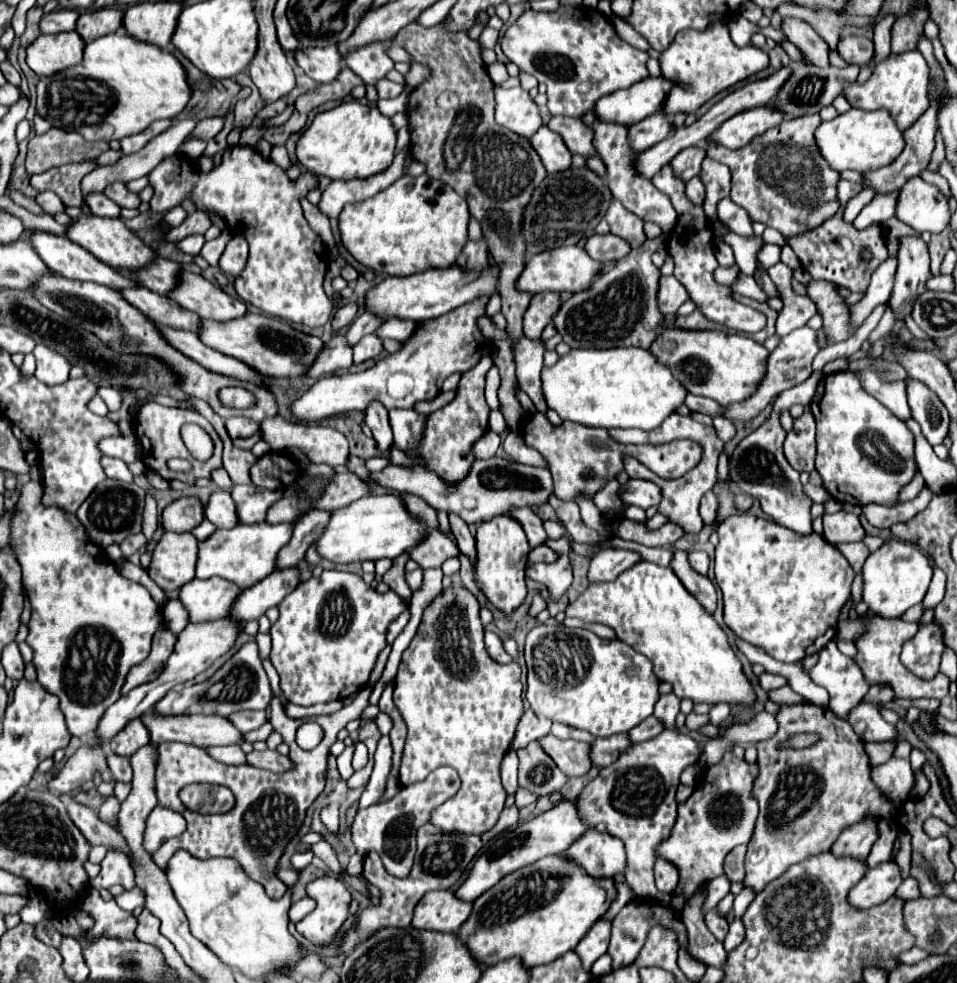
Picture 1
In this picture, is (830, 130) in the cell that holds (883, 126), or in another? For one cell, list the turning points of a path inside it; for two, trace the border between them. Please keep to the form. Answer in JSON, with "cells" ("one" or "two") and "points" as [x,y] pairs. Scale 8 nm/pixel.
{"cells":"one","points":[[881,129],[849,130],[836,138]]}

